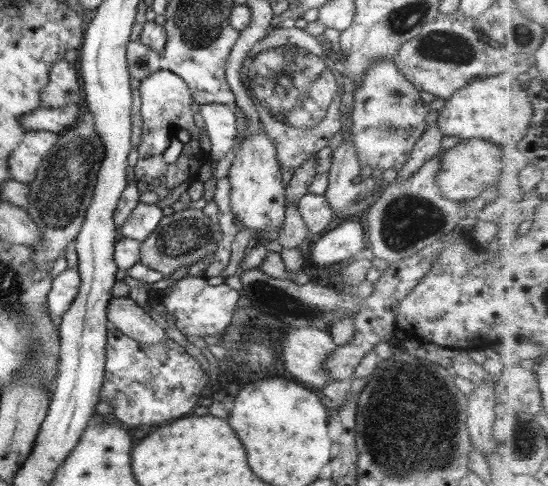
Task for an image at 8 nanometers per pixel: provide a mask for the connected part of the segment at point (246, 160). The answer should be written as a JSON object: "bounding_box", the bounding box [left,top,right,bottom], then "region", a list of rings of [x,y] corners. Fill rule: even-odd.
{"bounding_box":[227,126,288,276],"region":[[[248,126],[243,141],[238,146],[239,150],[236,152],[236,157],[227,176],[231,186],[231,209],[246,228],[256,232],[256,237],[259,239],[256,247],[243,256],[240,269],[236,272],[236,275],[240,276],[245,270],[258,269],[260,264],[266,260],[270,250],[266,246],[267,242],[262,241],[265,238],[259,233],[278,231],[283,226],[288,202],[282,182],[283,170],[276,159],[276,149],[274,149],[264,128],[260,126],[260,129],[250,129]]]}

